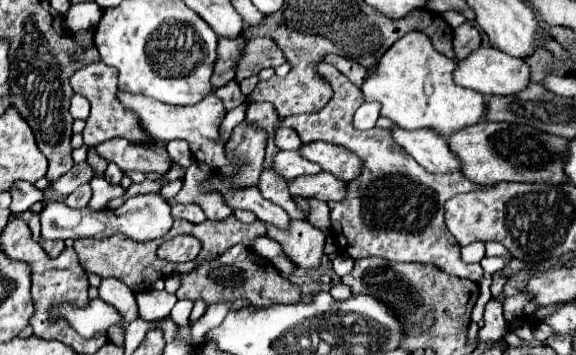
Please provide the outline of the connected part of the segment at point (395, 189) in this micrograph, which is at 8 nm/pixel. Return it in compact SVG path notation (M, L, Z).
M319 64L319 74L333 86L333 98L321 112L289 116L279 124L277 112L269 102L251 102L247 110L247 120L255 126L263 126L273 134L279 126L289 126L299 132L303 142L323 140L339 144L355 152L365 160L363 174L347 184L347 198L341 202L329 202L331 208L331 236L337 240L339 254L351 258L369 258L381 256L393 262L421 262L435 264L447 274L469 278L479 282L483 276L481 264L465 264L461 260L461 246L455 242L451 232L445 226L445 202L461 192L481 190L483 186L471 182L461 172L455 174L429 174L423 166L415 162L401 146L395 146L391 130L371 128L357 130L353 126L353 112L361 106L363 96L359 88L351 84L333 64Z

